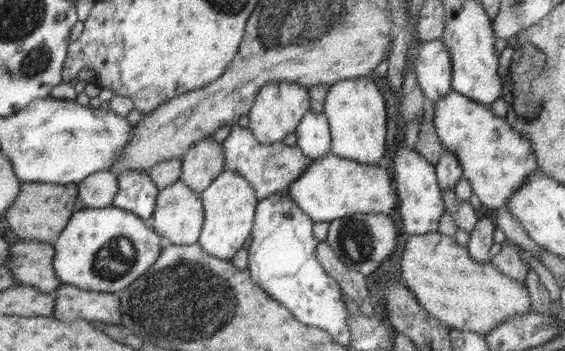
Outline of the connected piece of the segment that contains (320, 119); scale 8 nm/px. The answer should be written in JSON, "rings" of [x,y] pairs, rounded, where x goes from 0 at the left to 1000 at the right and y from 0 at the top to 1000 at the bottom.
{"rings":[[[542,319],[522,368],[524,416],[549,456],[573,447],[586,433],[588,385],[573,319]]]}

